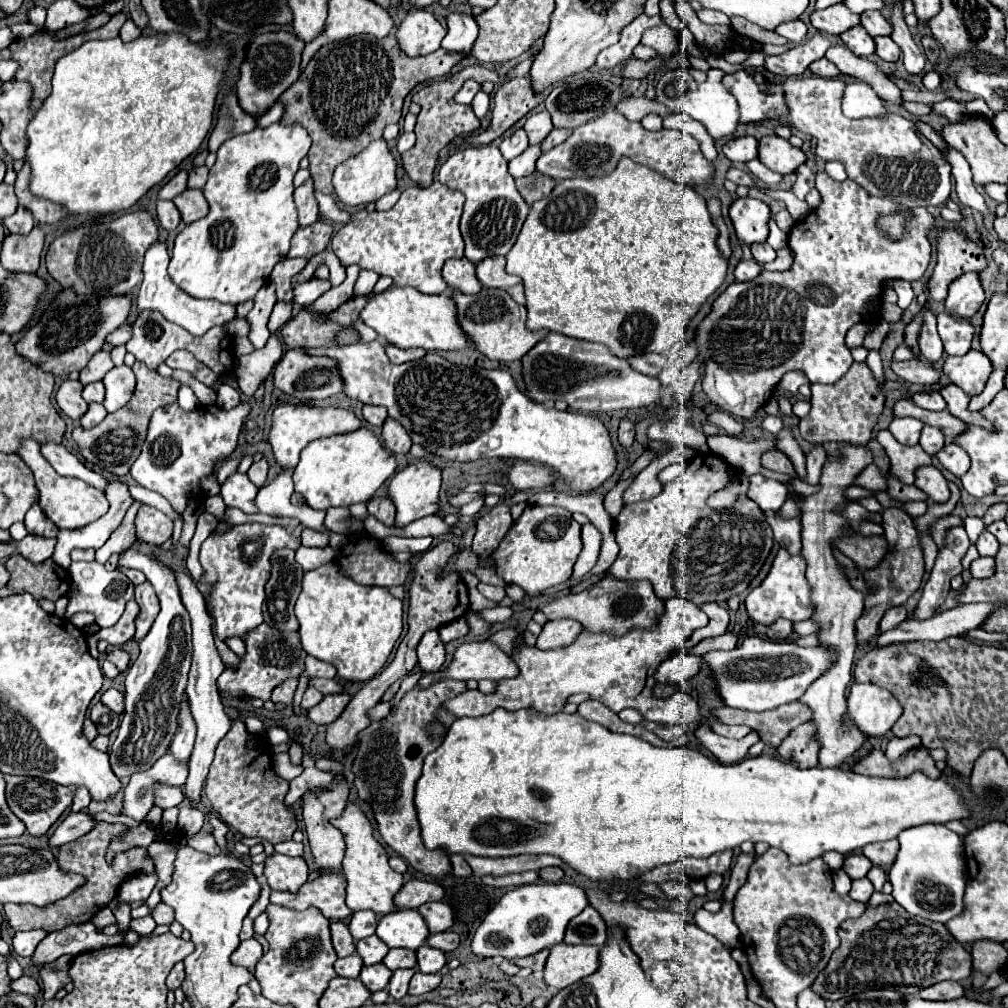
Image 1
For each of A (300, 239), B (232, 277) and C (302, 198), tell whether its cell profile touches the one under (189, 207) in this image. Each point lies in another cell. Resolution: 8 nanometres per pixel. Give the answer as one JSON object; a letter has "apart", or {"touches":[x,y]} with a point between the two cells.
{"A":"apart","B":{"touches":[208,208]},"C":"apart"}

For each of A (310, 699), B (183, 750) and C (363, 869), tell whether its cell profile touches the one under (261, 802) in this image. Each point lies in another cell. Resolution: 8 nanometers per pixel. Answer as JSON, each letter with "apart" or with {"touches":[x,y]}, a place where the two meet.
{"A":"apart","B":"apart","C":"apart"}

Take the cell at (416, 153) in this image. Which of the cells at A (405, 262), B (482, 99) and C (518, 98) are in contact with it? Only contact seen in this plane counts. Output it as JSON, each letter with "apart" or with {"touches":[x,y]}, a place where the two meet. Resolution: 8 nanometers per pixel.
{"A":{"touches":[422,186]},"B":{"touches":[474,112]},"C":{"touches":[515,77]}}

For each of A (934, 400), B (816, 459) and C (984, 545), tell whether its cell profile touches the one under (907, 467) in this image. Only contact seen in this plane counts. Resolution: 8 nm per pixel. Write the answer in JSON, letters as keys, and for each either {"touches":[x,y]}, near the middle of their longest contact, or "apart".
{"A":"apart","B":"apart","C":"apart"}

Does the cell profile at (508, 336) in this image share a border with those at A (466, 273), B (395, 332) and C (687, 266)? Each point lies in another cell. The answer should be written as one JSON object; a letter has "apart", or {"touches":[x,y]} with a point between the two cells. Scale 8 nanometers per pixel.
{"A":{"touches":[466,293]},"B":{"touches":[459,323]},"C":{"touches":[528,328]}}

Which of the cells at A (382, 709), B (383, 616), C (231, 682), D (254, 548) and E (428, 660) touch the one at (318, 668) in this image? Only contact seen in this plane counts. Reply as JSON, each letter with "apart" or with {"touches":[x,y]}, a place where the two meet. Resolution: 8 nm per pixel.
{"A":"apart","B":{"touches":[325,662]},"C":{"touches":[303,667]},"D":"apart","E":"apart"}

